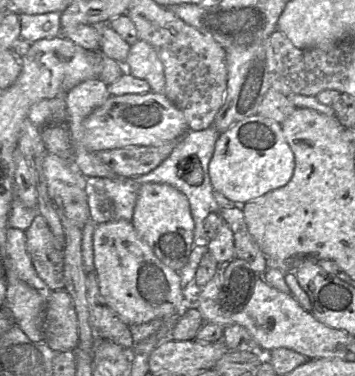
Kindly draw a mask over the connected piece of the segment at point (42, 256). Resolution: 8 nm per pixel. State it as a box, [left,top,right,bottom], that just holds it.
[25,214,65,290]

